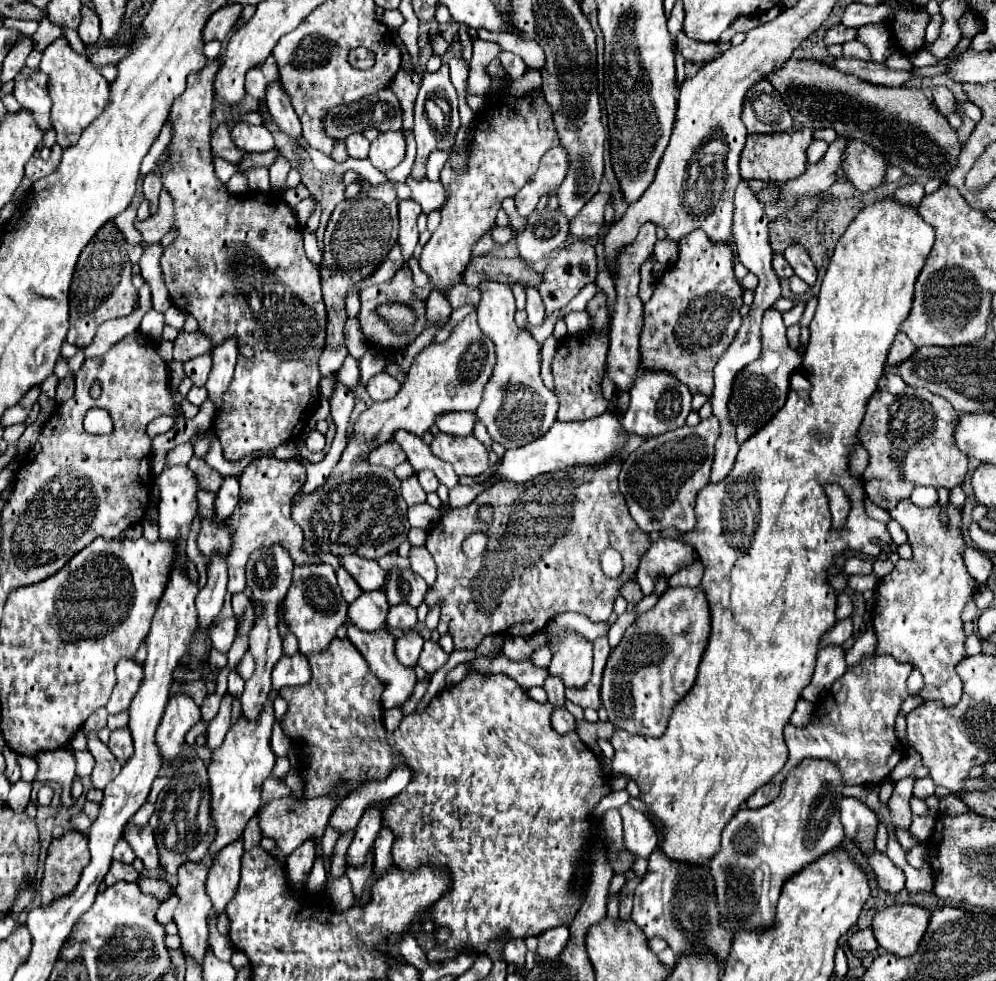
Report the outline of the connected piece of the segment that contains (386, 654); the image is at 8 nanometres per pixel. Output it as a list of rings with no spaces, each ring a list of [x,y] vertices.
[[[348,624],[348,638],[352,640],[352,644],[360,650],[360,654],[366,658],[366,662],[370,664],[372,674],[384,684],[384,692],[382,692],[382,706],[384,708],[396,708],[402,706],[414,692],[416,688],[416,674],[414,668],[406,668],[396,660],[394,654],[394,636],[384,628],[378,632],[362,632],[360,628]]]

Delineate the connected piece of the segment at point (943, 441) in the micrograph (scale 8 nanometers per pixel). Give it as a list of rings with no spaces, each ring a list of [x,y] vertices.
[[[906,386],[900,394],[890,394],[888,390],[876,390],[876,394],[870,398],[866,406],[866,416],[860,426],[862,446],[870,454],[870,462],[862,474],[868,498],[884,510],[894,510],[900,500],[910,498],[916,486],[932,486],[936,490],[938,488],[952,490],[960,486],[968,472],[968,458],[952,442],[952,432],[958,420],[960,414],[950,408],[950,402],[942,396],[932,394],[930,390],[912,386]]]

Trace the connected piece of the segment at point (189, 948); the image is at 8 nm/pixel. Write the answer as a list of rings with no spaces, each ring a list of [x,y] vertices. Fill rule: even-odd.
[[[184,862],[178,870],[178,886],[176,886],[176,896],[180,898],[178,908],[174,910],[174,922],[178,926],[178,934],[182,938],[182,950],[190,956],[196,958],[196,962],[202,962],[206,940],[208,940],[208,912],[212,910],[212,902],[206,894],[204,882],[208,874],[208,864],[206,862]]]

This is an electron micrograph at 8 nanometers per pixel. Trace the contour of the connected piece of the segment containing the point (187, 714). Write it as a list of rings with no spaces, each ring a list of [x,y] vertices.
[[[176,694],[168,700],[166,712],[156,732],[156,744],[164,760],[174,760],[180,754],[186,732],[200,720],[200,708],[186,694]]]

